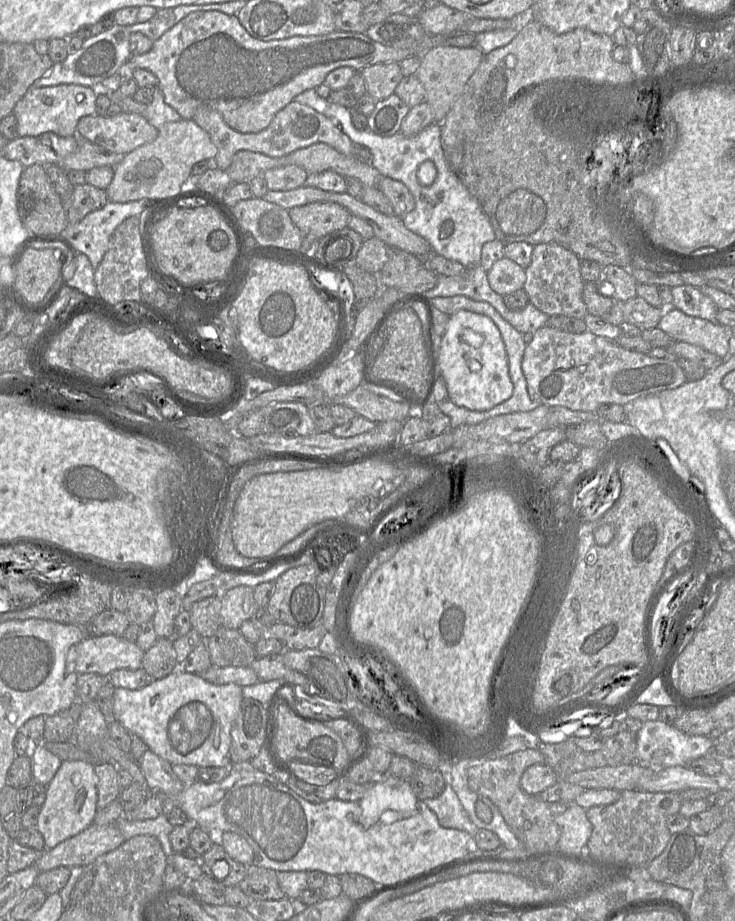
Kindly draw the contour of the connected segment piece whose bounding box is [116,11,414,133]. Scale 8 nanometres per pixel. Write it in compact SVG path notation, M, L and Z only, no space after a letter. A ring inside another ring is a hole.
M197 11L188 14L172 28L167 30L160 38L153 42L152 48L144 54L132 54L129 60L119 70L121 77L125 78L127 72L133 72L136 68L143 68L151 71L158 78L158 86L163 92L165 102L173 107L183 119L192 119L195 111L199 107L210 107L218 111L224 118L225 122L234 130L241 133L257 133L267 128L275 114L292 102L300 93L308 89L316 89L323 84L329 72L339 67L351 67L356 71L379 63L397 62L414 55L414 51L407 49L395 49L382 45L372 40L366 33L335 30L332 33L316 36L293 36L279 40L263 41L251 36L241 25L236 15L228 15L220 11Z

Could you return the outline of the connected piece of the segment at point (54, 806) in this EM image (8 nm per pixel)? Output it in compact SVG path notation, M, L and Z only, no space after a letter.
M62 761L58 771L46 786L46 798L40 807L37 829L42 834L45 849L79 834L93 824L97 813L95 765L85 761Z

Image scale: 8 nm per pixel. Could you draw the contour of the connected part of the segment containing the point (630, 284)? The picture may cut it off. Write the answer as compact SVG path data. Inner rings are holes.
M603 266L598 280L595 282L598 291L615 302L624 302L637 296L637 282L625 268Z

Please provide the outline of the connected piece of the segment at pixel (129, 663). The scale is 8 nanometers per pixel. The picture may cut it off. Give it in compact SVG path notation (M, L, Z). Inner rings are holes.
M86 636L76 644L75 672L107 676L119 670L137 670L142 666L144 651L122 636Z

